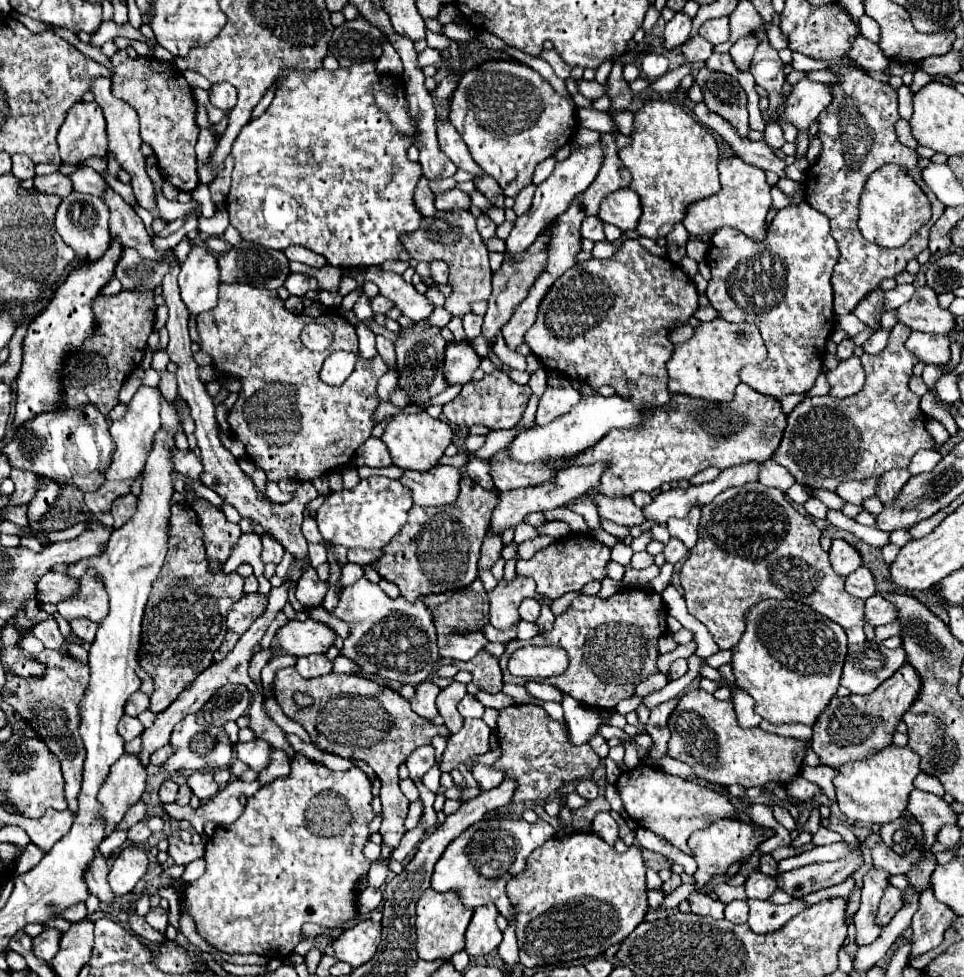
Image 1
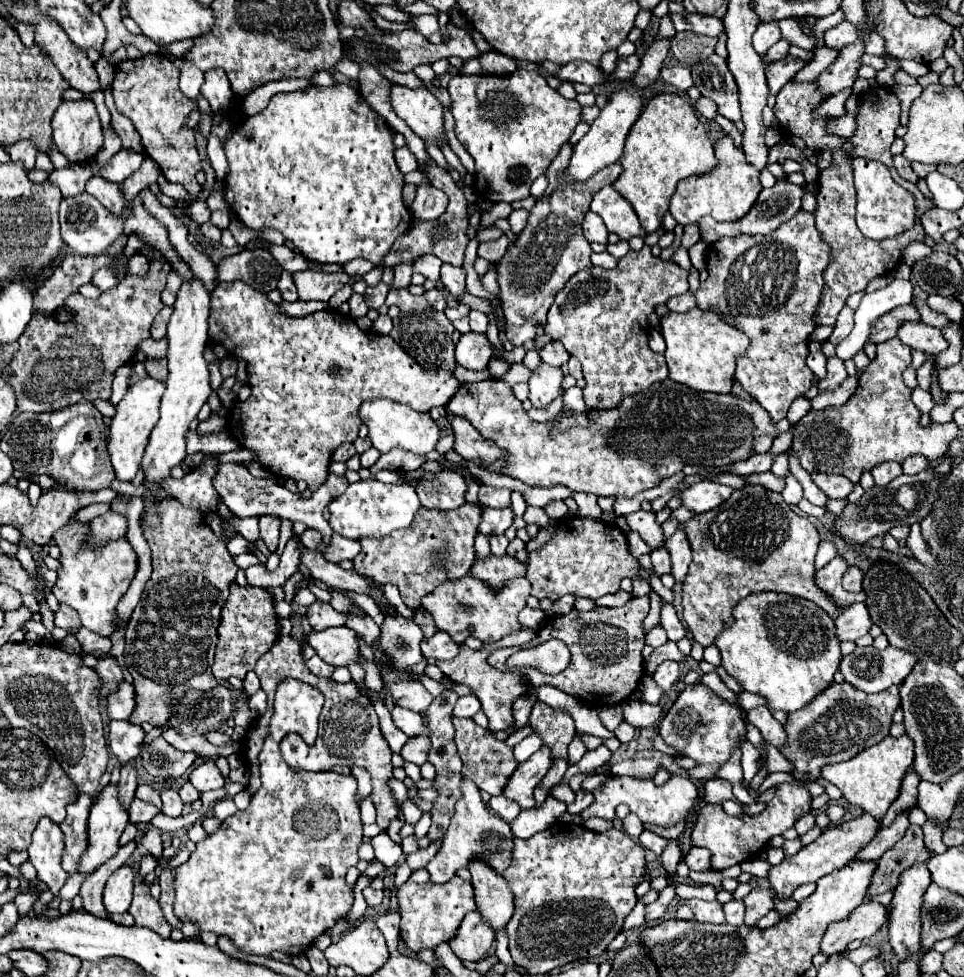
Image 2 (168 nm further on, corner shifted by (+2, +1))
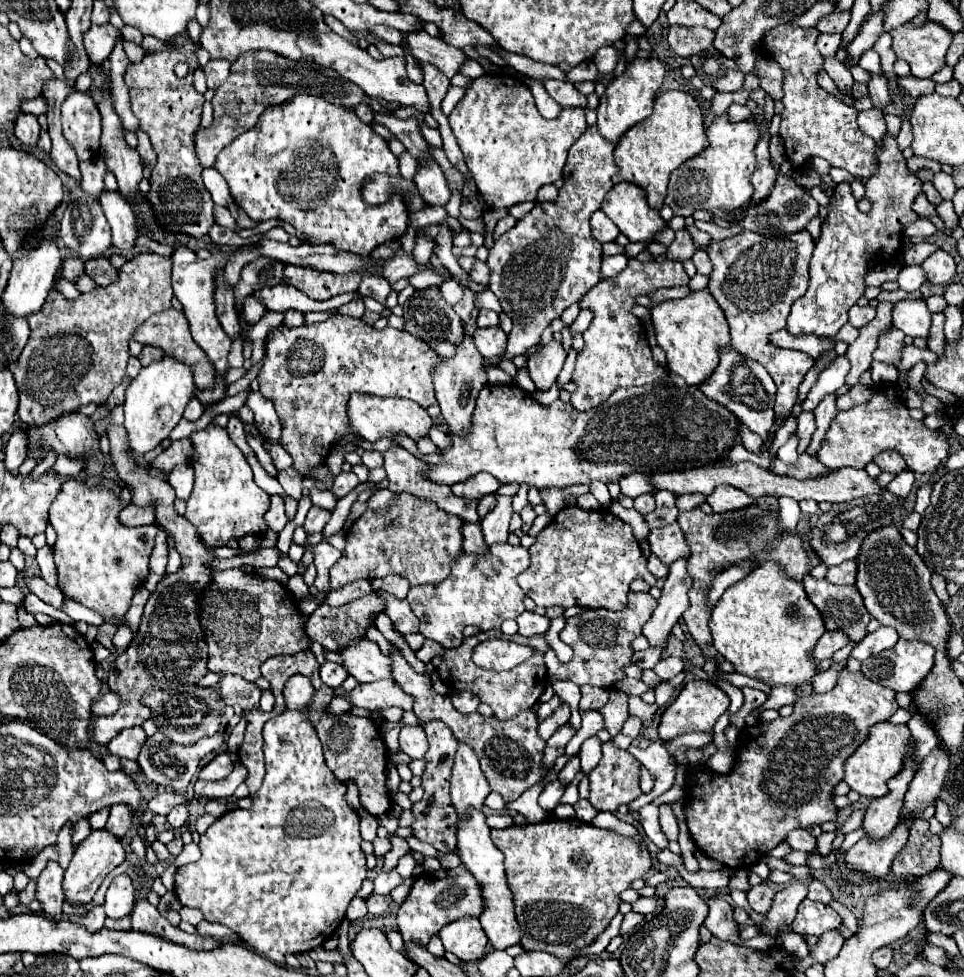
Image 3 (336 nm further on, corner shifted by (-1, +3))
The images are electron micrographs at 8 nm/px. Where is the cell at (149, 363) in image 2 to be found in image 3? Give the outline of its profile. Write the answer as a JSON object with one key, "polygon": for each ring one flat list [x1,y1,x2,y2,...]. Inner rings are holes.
{"polygon":[[145,345,145,347,143,347,143,351,141,351,141,355,139,355,137,359,141,361,141,365,143,365,143,367,147,367,149,363,153,363,153,361,159,361,159,357,163,357,163,351,159,351,157,347]]}

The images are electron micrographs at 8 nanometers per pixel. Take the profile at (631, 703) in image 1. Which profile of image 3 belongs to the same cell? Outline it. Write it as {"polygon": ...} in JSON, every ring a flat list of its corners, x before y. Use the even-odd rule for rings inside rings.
{"polygon":[[663,657,657,665,655,665,655,673,663,679,663,681,667,681,667,679,673,679,677,673,681,673,685,669,685,663,681,661,681,659,677,659,677,657]]}

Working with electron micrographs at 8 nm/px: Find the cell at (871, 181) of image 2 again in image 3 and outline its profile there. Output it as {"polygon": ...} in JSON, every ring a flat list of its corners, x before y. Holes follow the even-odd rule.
{"polygon":[[791,23,779,25,765,33,763,51,773,57,785,71,783,79,783,113,781,139,787,159,793,167,803,167,811,157,823,157,835,167,843,167,853,177,871,177,877,171,877,143,857,127,857,111,829,95,817,83,817,73,823,69,823,57,815,47,817,29,795,29]]}

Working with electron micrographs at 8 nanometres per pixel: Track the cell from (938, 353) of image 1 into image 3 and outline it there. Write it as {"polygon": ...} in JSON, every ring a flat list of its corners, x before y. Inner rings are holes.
{"polygon":[[905,299,893,307,893,325,909,337,929,337,931,313,925,305,925,299]]}

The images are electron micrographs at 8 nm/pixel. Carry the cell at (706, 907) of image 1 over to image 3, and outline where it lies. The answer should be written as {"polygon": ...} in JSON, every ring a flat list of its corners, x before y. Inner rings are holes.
{"polygon":[[721,897,707,899,707,907,709,907,709,913,705,919,705,927,715,937,735,943,735,939,739,939,739,927,733,921,733,907]]}

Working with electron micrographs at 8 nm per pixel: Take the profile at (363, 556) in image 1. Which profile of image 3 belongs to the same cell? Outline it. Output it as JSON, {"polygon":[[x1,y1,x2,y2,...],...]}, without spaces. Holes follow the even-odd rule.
{"polygon":[[321,541,319,545,315,545,315,567,317,567,317,579,315,579,313,585,315,585,319,591,329,589,329,570,335,565,335,561,339,561,339,557,341,557,341,551,335,549,331,543]]}

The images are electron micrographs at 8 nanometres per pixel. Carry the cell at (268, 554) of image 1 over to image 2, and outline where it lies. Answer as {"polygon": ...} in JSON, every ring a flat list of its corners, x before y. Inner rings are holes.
{"polygon":[[276,515,260,517,260,533,262,533,262,541,266,543,268,551,278,549,278,535,280,535,278,527,280,527,280,517,276,517]]}

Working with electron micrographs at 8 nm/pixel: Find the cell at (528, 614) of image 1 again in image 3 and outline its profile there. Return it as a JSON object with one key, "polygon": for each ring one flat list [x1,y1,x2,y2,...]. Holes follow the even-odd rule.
{"polygon":[[523,611,517,617,517,623,519,623,519,633,531,637,531,635,537,635,537,633,547,633,547,629,551,625,551,619,545,617,545,615,531,613,531,611]]}

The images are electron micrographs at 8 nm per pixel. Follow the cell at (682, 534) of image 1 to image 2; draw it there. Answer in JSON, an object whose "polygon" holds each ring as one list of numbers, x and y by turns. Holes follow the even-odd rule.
{"polygon":[[678,527,678,531,670,539,666,539,666,549,672,559,672,577,678,583,684,583,684,577,686,577,688,567,692,563,692,551,690,551,688,539,684,537,682,527]]}

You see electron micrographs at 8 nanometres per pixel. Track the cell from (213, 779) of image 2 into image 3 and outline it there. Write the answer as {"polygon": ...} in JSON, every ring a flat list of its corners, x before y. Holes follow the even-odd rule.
{"polygon":[[221,753,209,765,205,765,201,769,199,779,203,779,203,781,219,781,219,779,225,779,231,771,233,771,231,757,227,753]]}

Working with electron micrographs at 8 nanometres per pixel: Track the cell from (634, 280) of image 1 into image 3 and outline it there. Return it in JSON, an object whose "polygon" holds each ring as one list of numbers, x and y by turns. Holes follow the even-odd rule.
{"polygon":[[629,259,625,271,611,279,601,279,595,287,591,287,583,299,579,301,581,309,589,309,593,313,593,321,589,329,583,333,585,347,577,355,577,365,573,373,573,381,577,383,577,391,571,395,571,405,577,411,587,411,603,403,615,389,647,385,669,375,669,369,659,365,653,359,651,347,647,343,647,335,643,331,643,321,637,319,631,309,637,305,637,297,653,295,663,287,677,287,689,283,689,275,679,261,649,261,643,263,639,259]]}

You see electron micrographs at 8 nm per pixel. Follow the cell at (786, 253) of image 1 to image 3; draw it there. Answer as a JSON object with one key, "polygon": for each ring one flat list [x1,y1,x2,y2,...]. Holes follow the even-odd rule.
{"polygon":[[807,229,779,237,741,231,731,239,711,243,707,253,713,263,707,289,727,317,731,327,731,347,741,355,747,355,747,359,761,363,773,377,777,385,775,417,781,421,791,415,799,397,799,385,813,367,813,357,803,351,775,347,769,337,771,333,785,329,791,305,807,293,813,237]]}

